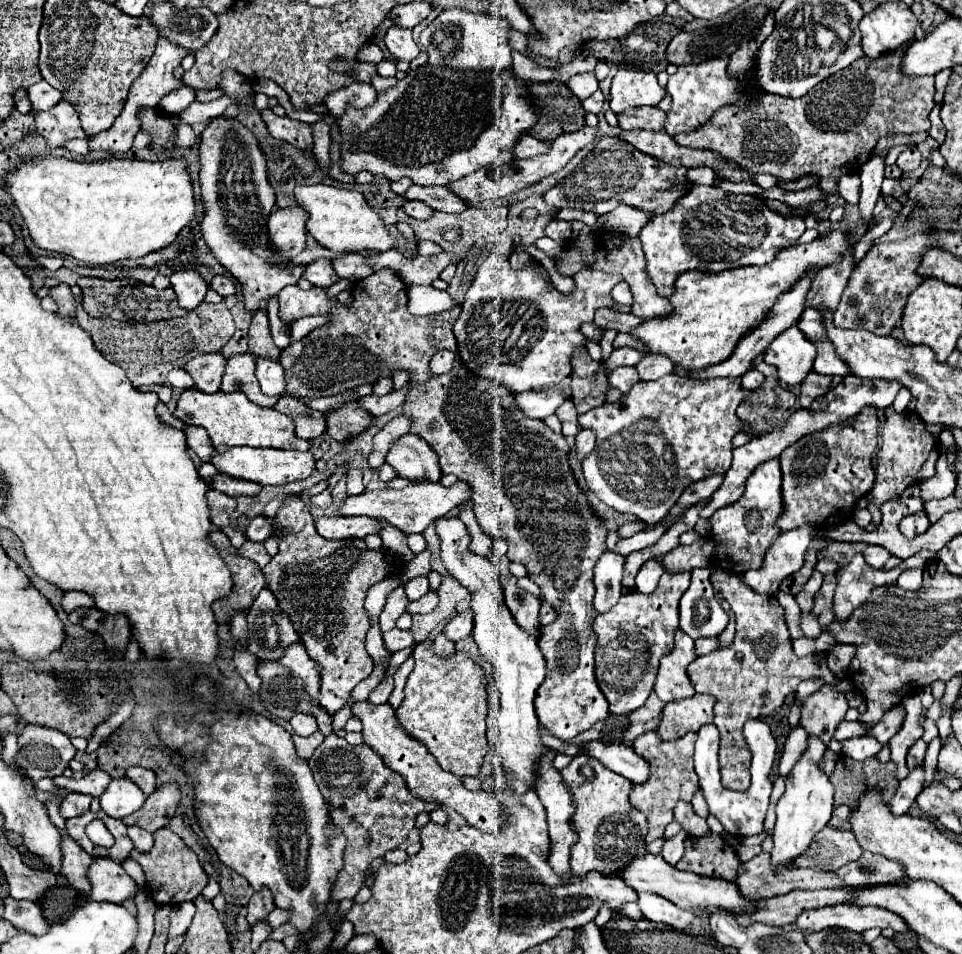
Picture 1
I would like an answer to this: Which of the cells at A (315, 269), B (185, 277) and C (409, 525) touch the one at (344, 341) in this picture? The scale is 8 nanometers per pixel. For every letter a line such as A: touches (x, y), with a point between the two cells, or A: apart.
A: touches (320, 286)
B: apart
C: touches (468, 486)

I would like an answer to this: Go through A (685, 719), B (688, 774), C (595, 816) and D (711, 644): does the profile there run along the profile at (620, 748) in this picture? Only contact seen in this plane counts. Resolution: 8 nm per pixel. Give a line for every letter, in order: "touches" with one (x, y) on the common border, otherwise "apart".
A: apart
B: touches (645, 761)
C: touches (608, 767)
D: apart

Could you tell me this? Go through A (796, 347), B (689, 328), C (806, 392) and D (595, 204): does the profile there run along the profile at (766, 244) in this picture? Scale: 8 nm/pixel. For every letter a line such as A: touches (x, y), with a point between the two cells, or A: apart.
A: apart
B: touches (727, 269)
C: apart
D: touches (674, 203)

